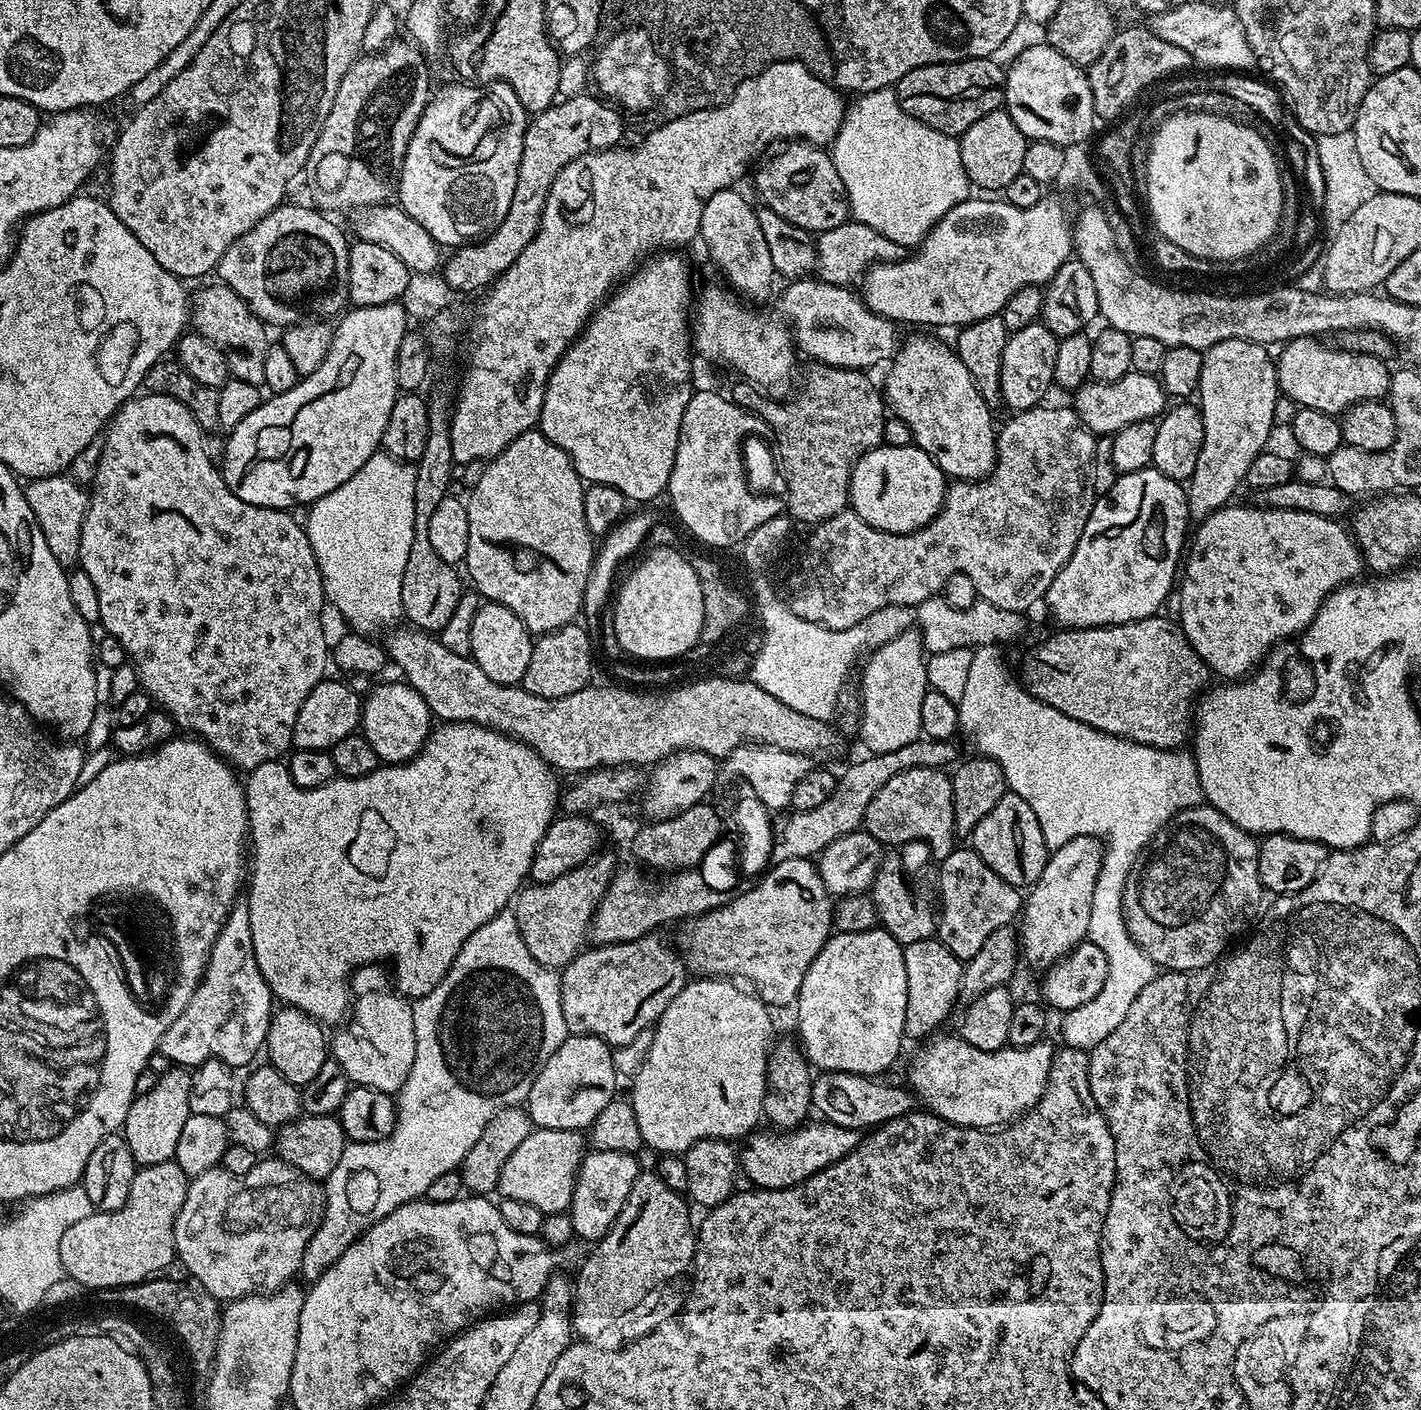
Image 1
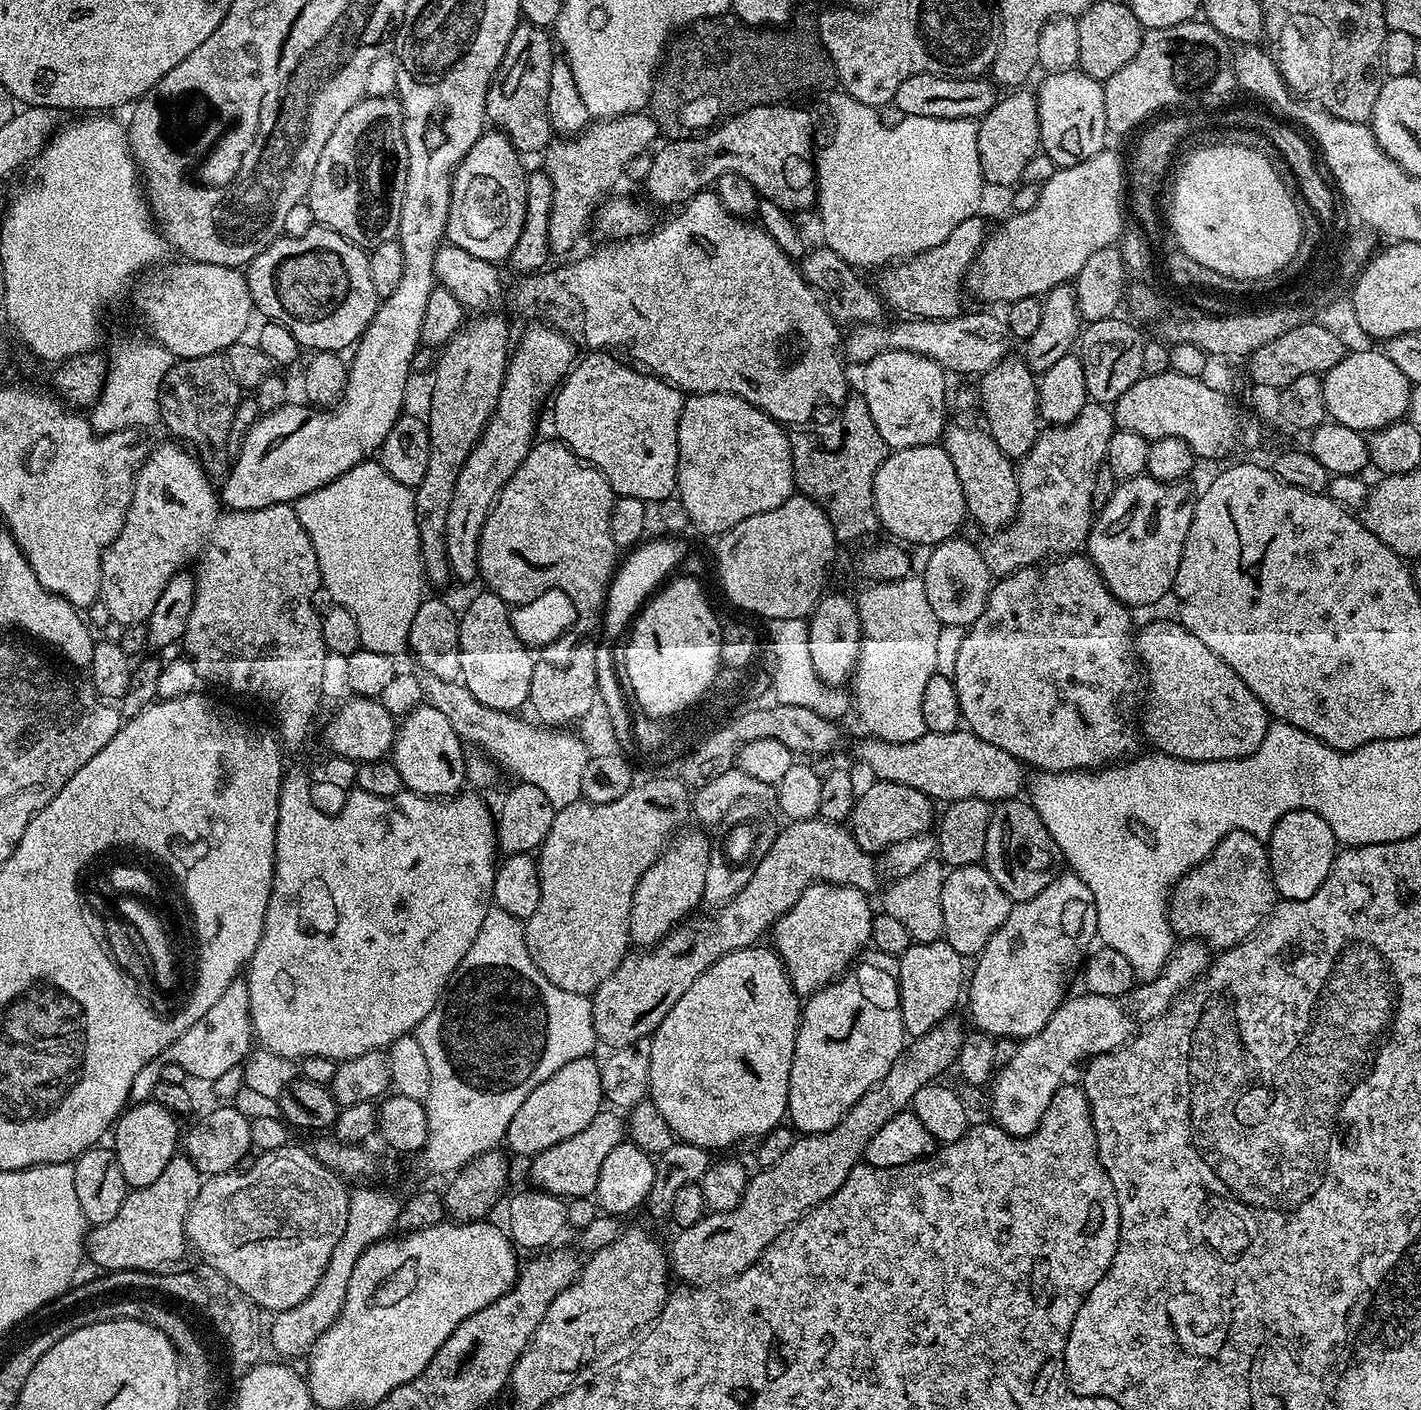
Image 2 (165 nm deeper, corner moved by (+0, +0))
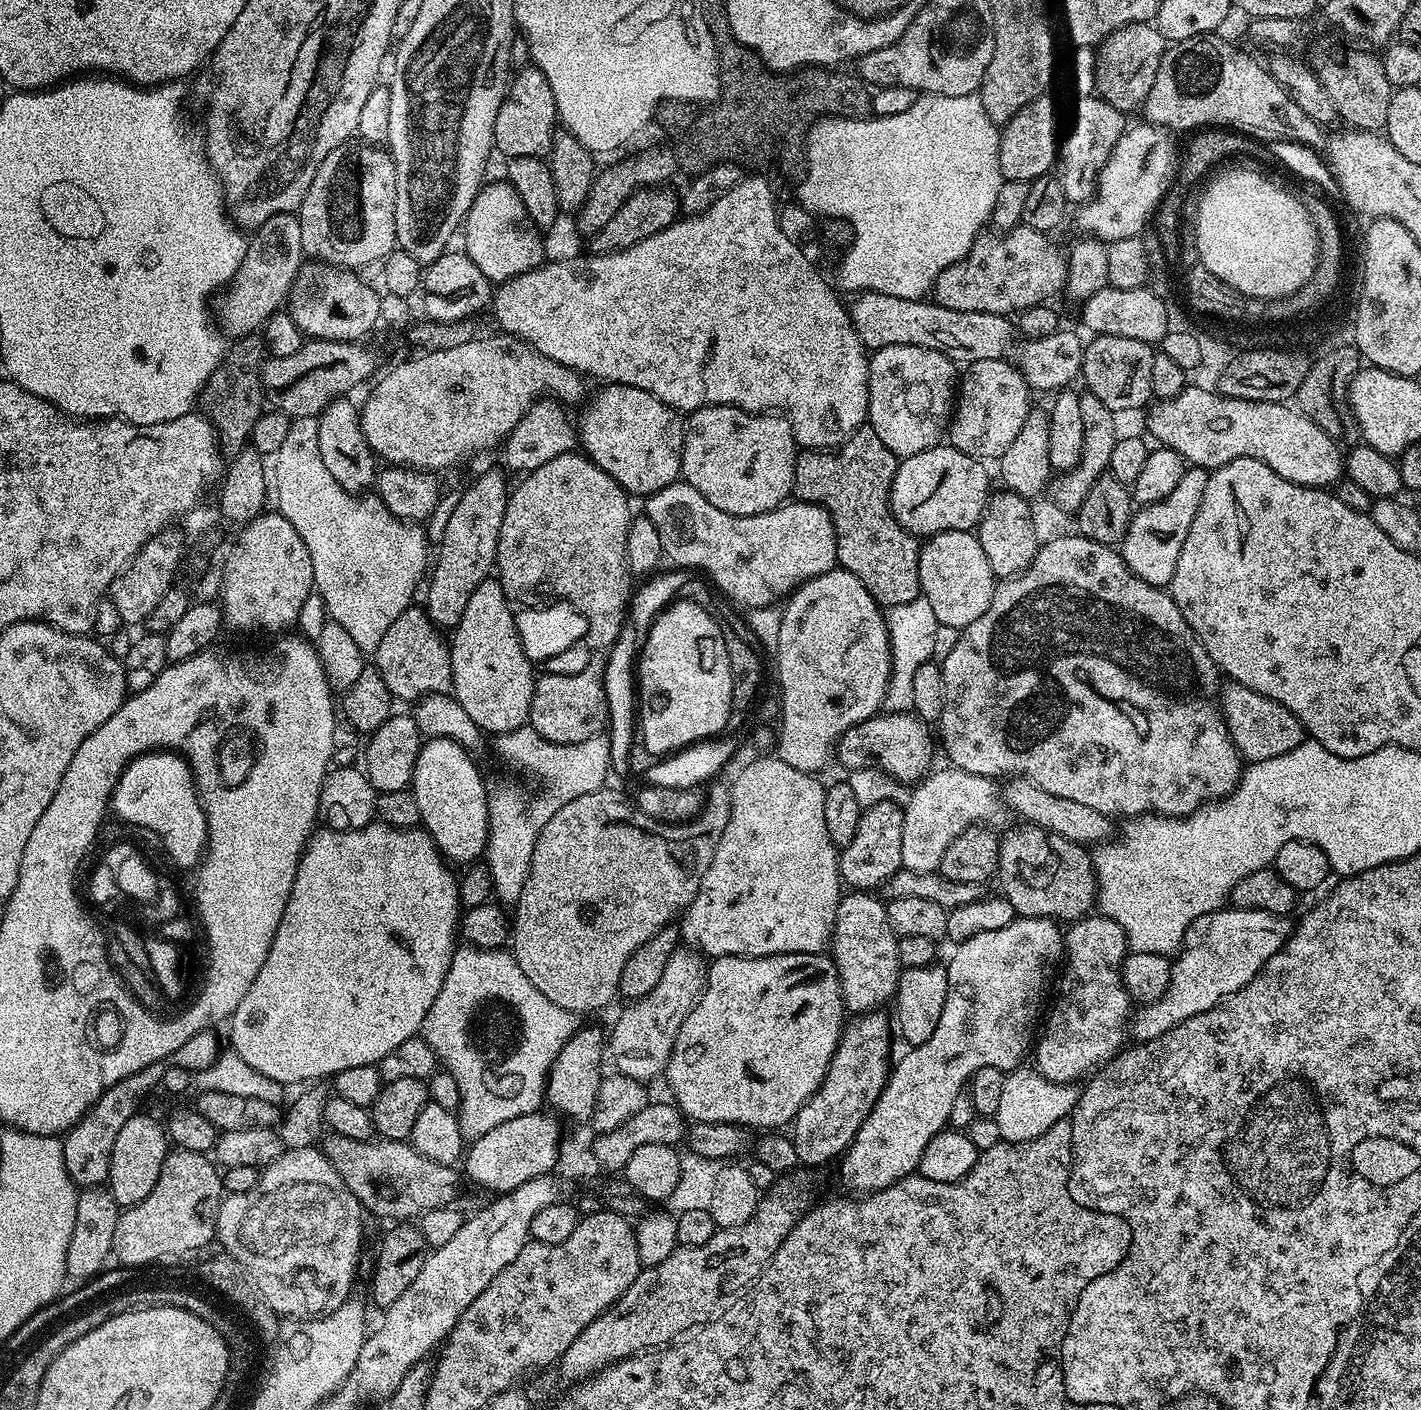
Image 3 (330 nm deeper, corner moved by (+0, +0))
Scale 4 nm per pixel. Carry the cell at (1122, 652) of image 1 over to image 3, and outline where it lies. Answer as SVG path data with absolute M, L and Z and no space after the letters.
M1228 682L1220 689L1220 710L1228 727L1230 738L1245 761L1255 762L1266 758L1278 758L1286 750L1294 750L1306 738L1302 722L1286 706L1250 690L1235 682Z

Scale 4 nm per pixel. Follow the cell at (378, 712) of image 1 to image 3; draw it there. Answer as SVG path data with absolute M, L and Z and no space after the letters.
M446 737L428 738L418 750L418 762L414 762L414 774L410 790L418 802L420 824L432 837L436 848L445 861L453 865L468 866L479 861L485 855L488 846L488 797L490 788L484 785L480 777L480 768L472 761L473 753L458 741Z

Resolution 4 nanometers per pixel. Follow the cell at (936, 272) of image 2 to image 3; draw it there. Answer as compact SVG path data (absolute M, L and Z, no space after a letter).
M1021 222L1017 228L1003 234L988 235L977 236L972 249L961 260L946 266L946 270L938 274L934 289L935 303L950 310L1008 316L1035 304L1051 301L1051 296L1064 292L1068 258L1048 241L1051 239L1045 233Z

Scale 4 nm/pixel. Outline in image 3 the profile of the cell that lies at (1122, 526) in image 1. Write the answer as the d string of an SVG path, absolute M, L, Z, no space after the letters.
M1189 467L1182 474L1182 482L1174 486L1174 494L1162 498L1162 502L1143 505L1133 515L1118 551L1124 557L1128 569L1138 574L1138 578L1150 582L1156 588L1171 585L1174 570L1178 566L1178 554L1182 554L1182 542L1186 542L1194 514L1198 514L1198 506L1202 506L1202 494L1206 494L1209 475L1209 469Z

